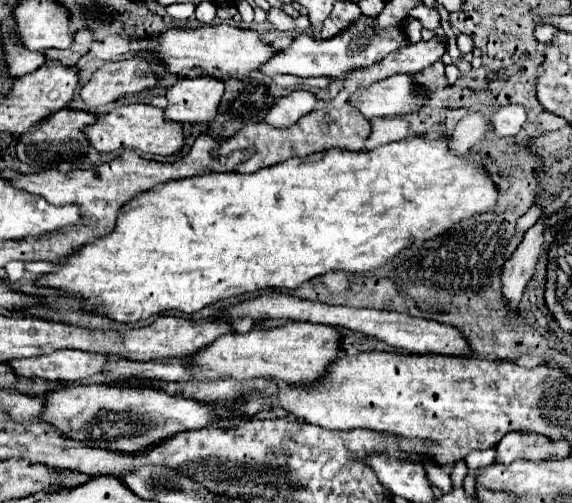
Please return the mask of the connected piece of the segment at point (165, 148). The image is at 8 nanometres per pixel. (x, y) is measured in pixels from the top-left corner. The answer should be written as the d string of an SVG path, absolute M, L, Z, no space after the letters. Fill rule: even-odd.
M129 104L111 110L109 114L101 116L95 124L89 124L85 128L89 134L89 140L99 152L115 152L119 154L121 150L141 150L145 154L161 154L161 156L171 156L183 150L185 146L185 132L183 124L179 122L169 122L165 118L165 110L149 104Z

